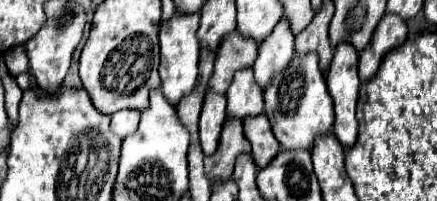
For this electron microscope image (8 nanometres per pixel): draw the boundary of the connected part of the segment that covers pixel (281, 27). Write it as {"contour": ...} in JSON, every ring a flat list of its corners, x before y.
{"contour":[[281,17,273,33,269,33,269,37,265,37,265,41,261,41,259,45,259,55,253,63,257,83,265,89,265,85,269,85,269,81,273,79,273,73,277,73,277,69,283,69,293,53,293,31,289,21]]}

